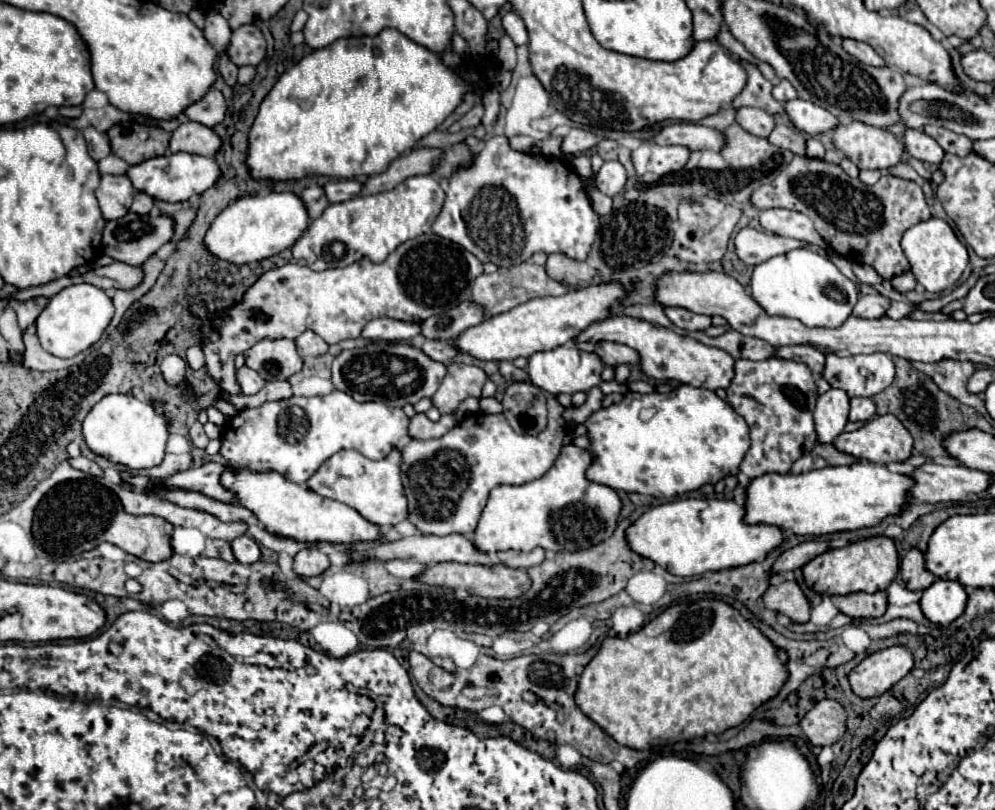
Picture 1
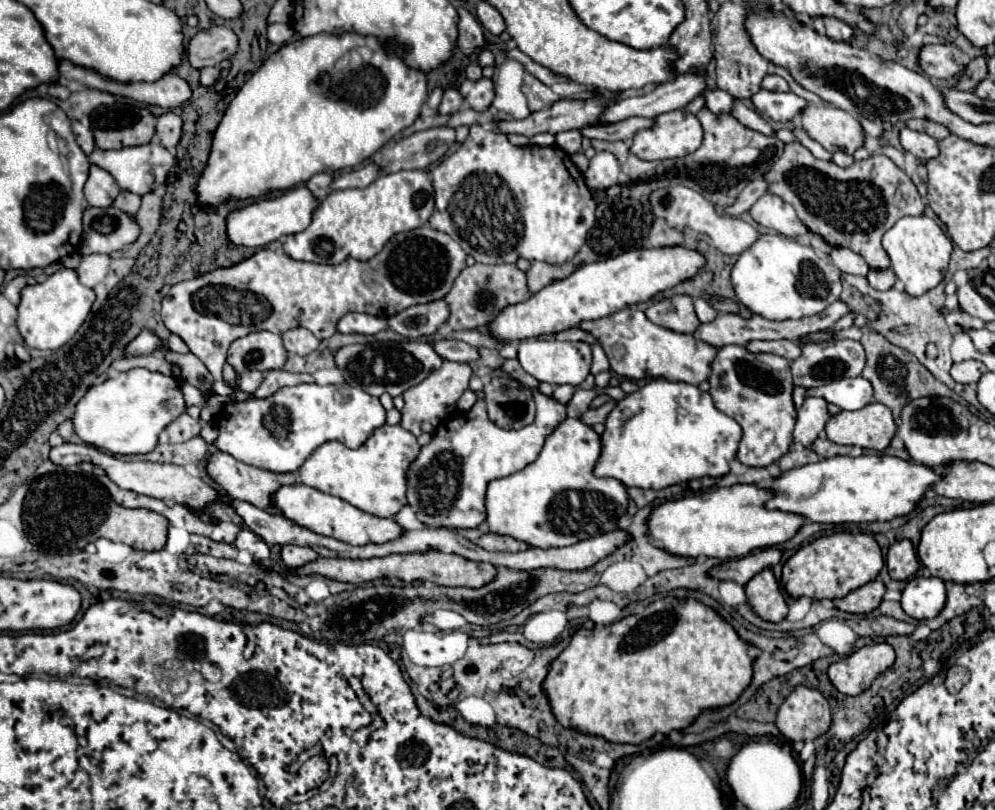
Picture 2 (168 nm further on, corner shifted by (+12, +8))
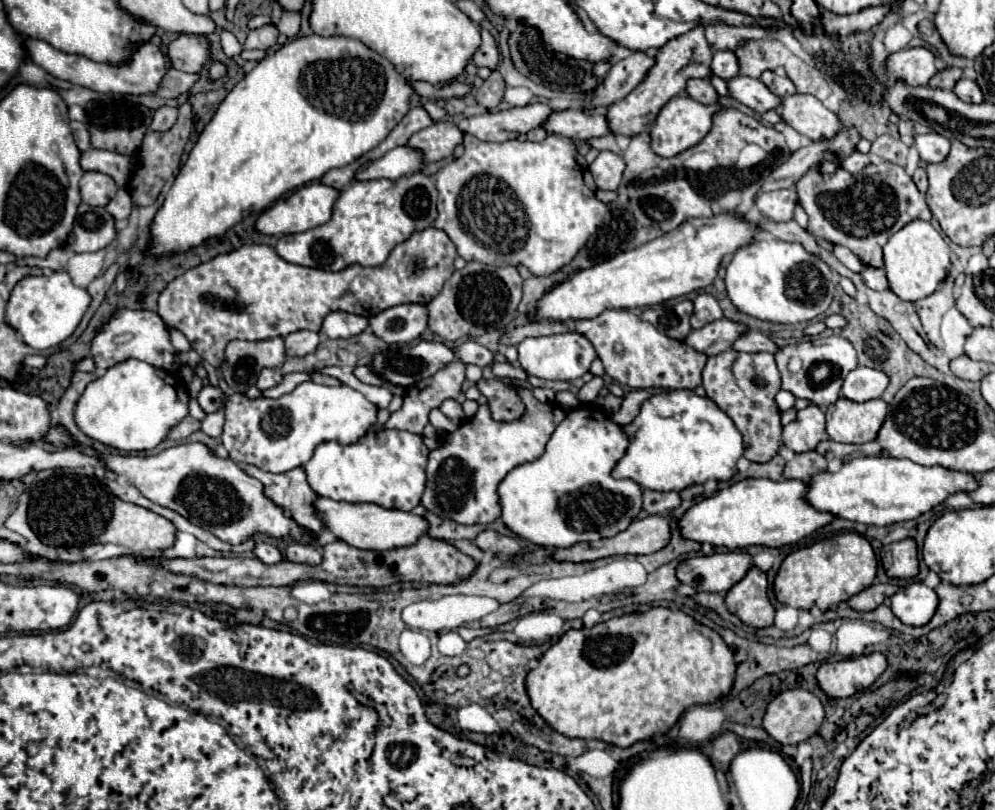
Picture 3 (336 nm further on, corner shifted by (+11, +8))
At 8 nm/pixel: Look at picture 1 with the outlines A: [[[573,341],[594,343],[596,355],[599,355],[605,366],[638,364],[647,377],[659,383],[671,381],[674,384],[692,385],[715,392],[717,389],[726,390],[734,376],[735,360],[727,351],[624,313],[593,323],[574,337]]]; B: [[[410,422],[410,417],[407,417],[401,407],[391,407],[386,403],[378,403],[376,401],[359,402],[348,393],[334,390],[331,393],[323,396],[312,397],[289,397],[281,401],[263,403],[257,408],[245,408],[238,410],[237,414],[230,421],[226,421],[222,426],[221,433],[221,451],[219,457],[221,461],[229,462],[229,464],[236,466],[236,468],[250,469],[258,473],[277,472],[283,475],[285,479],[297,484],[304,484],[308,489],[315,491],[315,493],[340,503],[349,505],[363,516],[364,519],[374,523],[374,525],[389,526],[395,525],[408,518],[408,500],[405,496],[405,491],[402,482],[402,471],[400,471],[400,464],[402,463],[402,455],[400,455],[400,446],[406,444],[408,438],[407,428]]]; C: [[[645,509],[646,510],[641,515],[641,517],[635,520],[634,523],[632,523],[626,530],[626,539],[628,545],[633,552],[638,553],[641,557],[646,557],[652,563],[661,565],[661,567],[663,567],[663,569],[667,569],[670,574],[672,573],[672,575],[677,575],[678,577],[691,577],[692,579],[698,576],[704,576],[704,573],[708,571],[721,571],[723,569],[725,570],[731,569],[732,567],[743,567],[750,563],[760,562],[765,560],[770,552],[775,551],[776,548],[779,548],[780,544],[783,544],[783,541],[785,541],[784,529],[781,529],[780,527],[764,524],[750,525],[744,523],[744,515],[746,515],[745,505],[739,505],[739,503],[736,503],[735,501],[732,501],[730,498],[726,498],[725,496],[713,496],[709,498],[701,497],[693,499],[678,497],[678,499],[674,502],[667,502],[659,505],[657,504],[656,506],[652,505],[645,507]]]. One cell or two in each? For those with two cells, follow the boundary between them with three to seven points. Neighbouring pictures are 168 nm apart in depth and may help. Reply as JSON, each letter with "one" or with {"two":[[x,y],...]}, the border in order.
{"A":{"two":[[595,344],[600,340],[610,340],[626,344],[637,353],[638,363]]},"B":{"two":[[398,447],[378,459],[368,458],[351,448],[338,450],[305,484]]},"C":"one"}

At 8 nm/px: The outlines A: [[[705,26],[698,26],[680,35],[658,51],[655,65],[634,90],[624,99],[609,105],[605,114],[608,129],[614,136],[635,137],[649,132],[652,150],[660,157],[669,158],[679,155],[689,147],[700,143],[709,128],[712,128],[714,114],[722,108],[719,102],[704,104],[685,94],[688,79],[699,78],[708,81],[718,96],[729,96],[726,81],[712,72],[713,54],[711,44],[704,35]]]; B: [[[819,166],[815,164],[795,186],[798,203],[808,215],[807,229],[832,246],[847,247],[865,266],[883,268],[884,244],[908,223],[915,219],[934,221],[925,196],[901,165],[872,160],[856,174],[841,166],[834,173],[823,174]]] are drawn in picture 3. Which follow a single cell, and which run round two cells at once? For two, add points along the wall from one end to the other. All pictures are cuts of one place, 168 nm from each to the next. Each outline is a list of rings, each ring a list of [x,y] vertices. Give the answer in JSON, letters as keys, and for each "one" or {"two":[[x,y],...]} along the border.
{"A":{"two":[[683,93],[676,94],[657,113],[655,119],[648,126],[648,130]]},"B":"one"}

